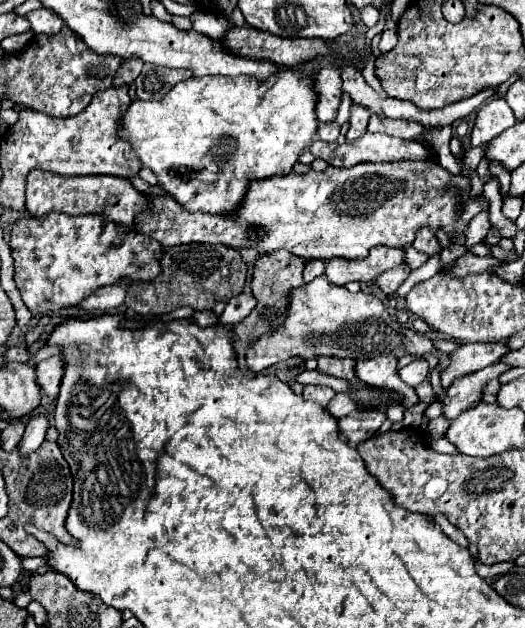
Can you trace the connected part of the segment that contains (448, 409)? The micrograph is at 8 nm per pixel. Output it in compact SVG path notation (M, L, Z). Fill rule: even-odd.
M493 363L481 371L475 371L473 375L457 379L457 383L453 383L453 387L447 391L445 399L441 401L443 417L453 421L459 413L467 411L469 407L475 407L481 401L481 391L483 391L485 383L491 379L497 379L505 371L509 371L509 367L505 367L505 363Z

